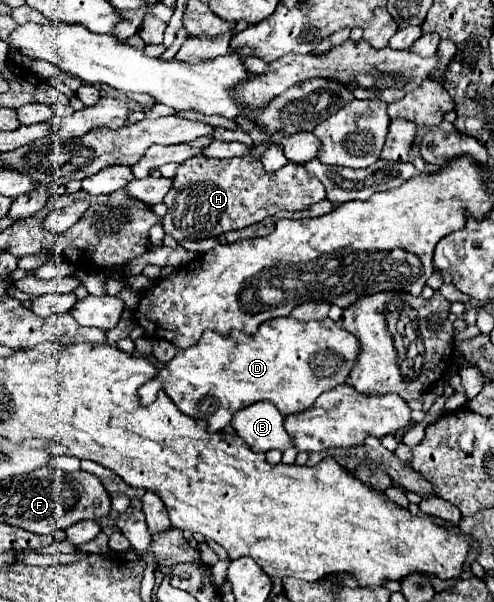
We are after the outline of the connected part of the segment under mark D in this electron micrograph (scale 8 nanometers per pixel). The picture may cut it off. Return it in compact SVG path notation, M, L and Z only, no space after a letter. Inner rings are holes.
M292 317L270 319L260 325L256 335L232 331L230 337L224 337L206 331L200 343L180 349L156 379L140 387L138 395L148 405L164 389L182 413L208 421L208 431L216 433L226 429L240 409L258 401L272 401L282 415L312 407L324 391L348 381L360 351L360 341L332 319L308 323Z

